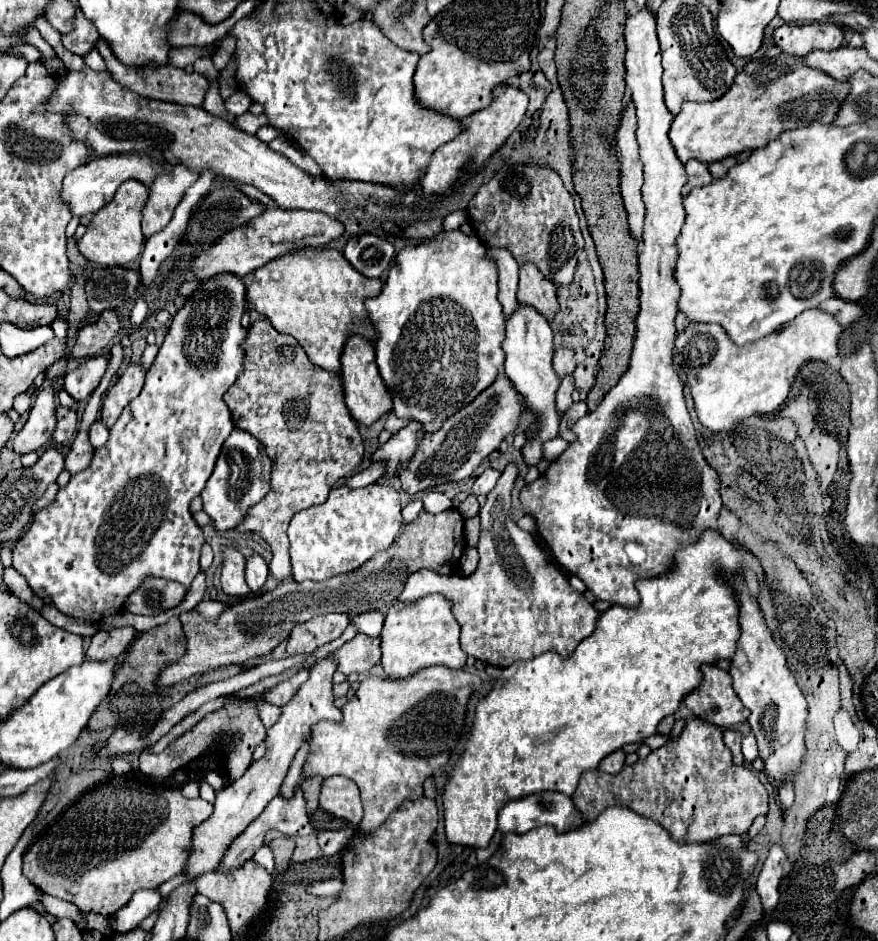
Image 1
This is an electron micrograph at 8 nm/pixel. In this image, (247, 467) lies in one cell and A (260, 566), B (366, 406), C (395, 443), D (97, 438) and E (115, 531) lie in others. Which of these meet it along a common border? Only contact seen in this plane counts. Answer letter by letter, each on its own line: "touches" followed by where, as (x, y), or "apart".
A: apart
B: apart
C: apart
D: apart
E: touches (215, 461)

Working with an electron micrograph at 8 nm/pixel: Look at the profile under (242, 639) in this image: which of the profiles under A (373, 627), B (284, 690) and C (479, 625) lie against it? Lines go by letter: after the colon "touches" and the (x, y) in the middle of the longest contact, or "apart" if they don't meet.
A: touches (368, 611)
B: apart
C: touches (418, 570)

